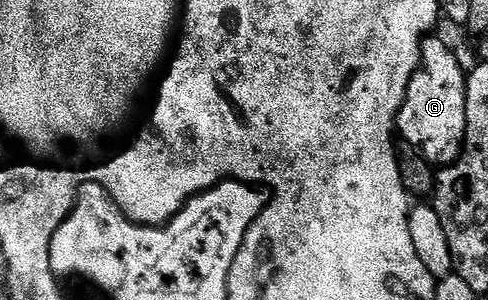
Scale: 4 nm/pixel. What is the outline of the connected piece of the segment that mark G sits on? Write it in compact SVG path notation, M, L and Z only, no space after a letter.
M429 36L424 39L424 46L420 49L420 68L410 80L408 95L400 109L400 115L396 117L396 127L399 137L408 141L407 145L412 148L418 147L418 153L433 167L443 168L450 166L460 158L464 150L464 139L468 120L466 118L466 92L468 80L466 66L456 59L456 54L437 36Z

